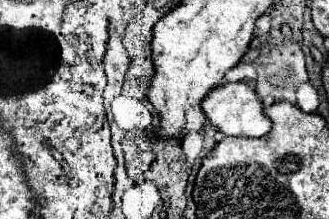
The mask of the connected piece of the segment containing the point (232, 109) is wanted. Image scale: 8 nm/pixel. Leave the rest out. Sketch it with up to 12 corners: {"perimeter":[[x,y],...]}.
{"perimeter":[[248,82],[210,92],[202,110],[226,136],[270,132]]}

